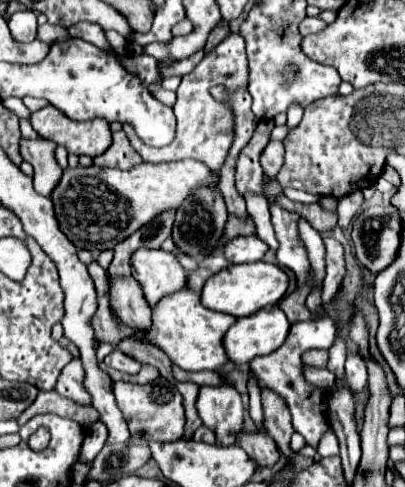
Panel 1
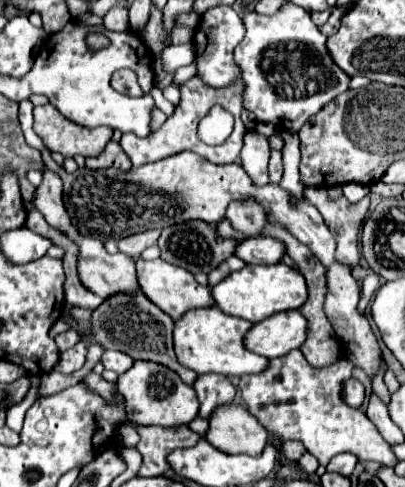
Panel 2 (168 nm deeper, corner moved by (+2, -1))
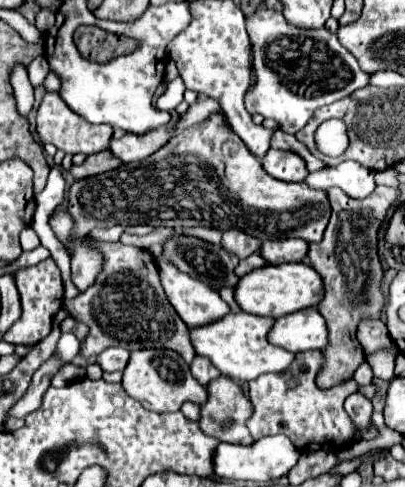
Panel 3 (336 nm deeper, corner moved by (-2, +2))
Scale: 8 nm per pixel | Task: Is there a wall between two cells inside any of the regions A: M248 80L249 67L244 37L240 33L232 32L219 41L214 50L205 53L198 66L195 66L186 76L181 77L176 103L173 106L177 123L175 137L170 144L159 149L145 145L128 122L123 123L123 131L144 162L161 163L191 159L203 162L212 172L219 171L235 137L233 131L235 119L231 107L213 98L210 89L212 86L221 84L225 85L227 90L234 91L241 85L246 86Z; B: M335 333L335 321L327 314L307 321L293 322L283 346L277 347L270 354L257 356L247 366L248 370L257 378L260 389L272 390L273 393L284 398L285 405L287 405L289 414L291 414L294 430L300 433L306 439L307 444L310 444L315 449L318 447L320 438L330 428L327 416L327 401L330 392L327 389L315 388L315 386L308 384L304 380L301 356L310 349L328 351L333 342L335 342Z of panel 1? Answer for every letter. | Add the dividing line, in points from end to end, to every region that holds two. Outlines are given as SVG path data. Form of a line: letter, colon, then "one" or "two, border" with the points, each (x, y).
A: one
B: one

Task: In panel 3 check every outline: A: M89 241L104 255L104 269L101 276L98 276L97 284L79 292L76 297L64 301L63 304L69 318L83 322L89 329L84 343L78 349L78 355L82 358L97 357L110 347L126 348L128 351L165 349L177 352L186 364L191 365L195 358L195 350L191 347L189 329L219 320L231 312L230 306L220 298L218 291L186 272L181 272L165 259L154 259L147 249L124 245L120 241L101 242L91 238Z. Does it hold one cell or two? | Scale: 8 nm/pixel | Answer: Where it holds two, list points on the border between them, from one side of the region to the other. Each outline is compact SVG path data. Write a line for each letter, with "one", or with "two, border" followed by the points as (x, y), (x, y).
A: two, border (155, 259), (162, 291), (177, 315), (189, 328)

